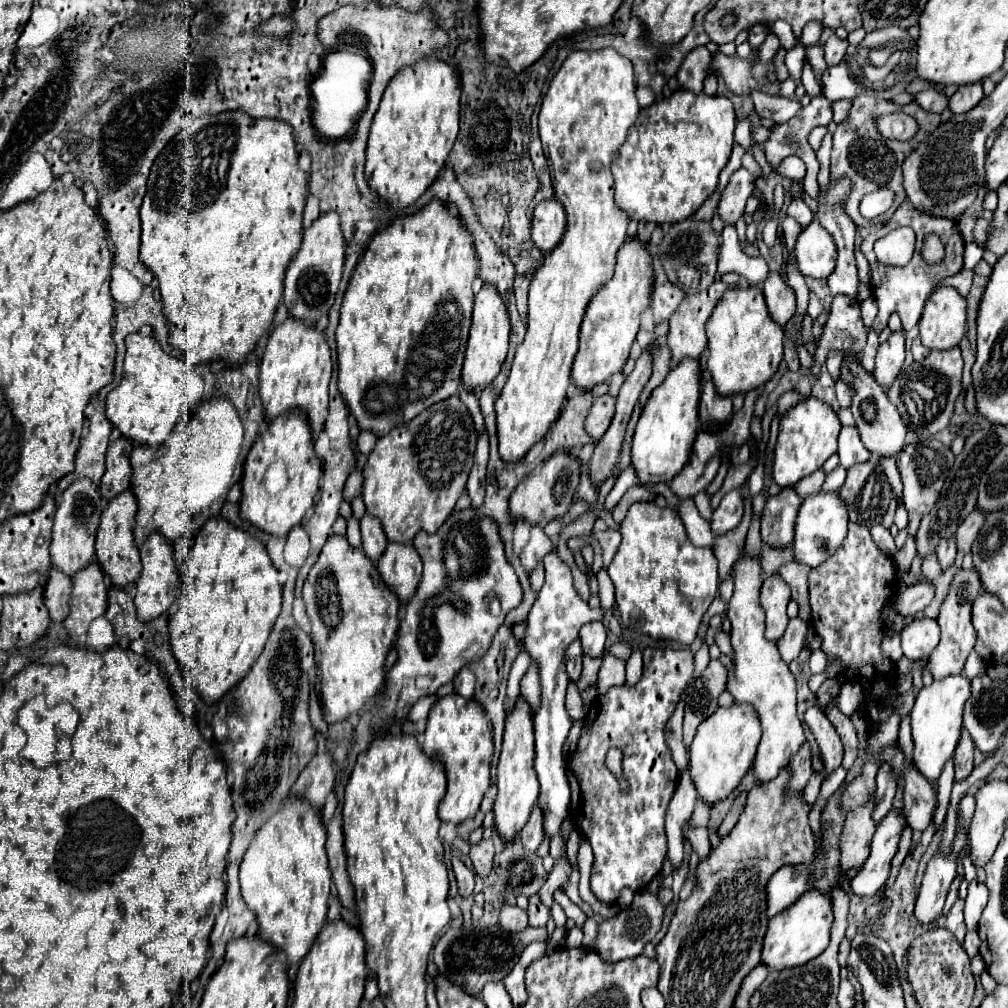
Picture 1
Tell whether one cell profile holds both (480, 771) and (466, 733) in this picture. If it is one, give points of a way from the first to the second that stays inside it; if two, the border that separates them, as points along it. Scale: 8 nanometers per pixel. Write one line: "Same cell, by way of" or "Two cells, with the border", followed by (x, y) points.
Same cell, by way of (481, 777), (474, 780)

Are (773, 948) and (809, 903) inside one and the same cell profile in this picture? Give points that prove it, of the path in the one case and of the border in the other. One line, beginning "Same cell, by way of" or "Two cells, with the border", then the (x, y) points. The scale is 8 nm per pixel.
Same cell, by way of (791, 929)

